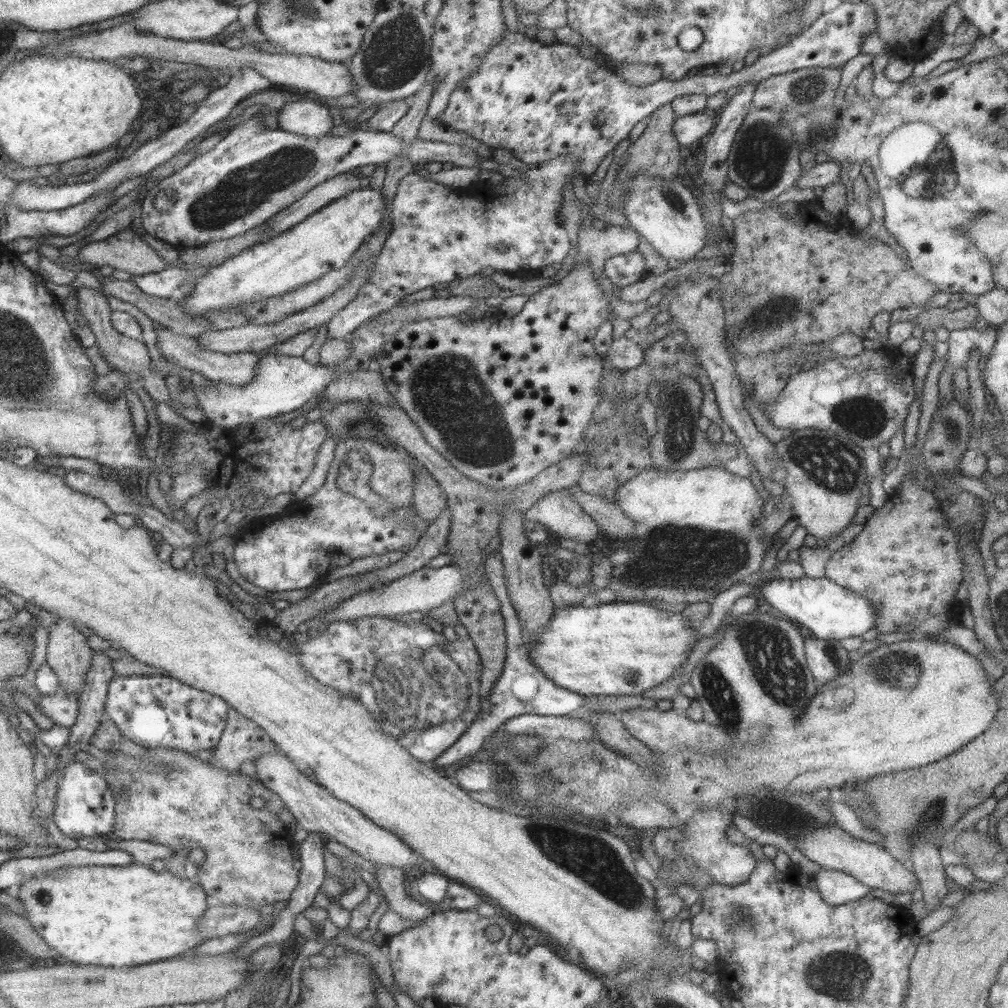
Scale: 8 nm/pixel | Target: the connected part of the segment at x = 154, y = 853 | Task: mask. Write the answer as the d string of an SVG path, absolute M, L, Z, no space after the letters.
M105 839L105 843L107 843L107 849L125 851L127 855L131 856L132 862L135 864L148 865L155 858L166 863L168 859L171 860L175 855L171 849L165 846L137 840Z

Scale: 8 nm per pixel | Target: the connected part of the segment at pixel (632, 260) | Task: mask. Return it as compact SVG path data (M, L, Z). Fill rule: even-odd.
M636 248L631 252L612 256L604 262L603 281L619 290L623 286L637 282L647 274L643 264L643 256Z

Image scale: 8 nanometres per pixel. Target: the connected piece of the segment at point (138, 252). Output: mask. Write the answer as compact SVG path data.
M129 226L105 239L89 243L79 243L76 247L76 256L74 257L75 261L77 259L81 260L81 262L94 264L96 267L111 266L115 270L128 272L132 275L146 275L171 266L153 248L149 247L143 239L140 239Z

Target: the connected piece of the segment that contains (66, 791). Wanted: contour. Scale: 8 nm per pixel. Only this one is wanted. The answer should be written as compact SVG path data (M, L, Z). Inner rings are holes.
M71 761L59 777L52 821L70 839L102 837L112 832L115 819L115 801L104 777L97 771L87 769L78 761Z

